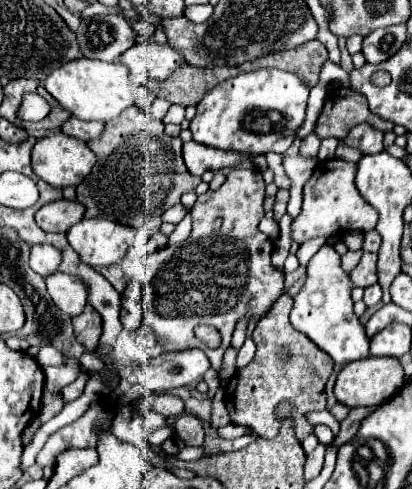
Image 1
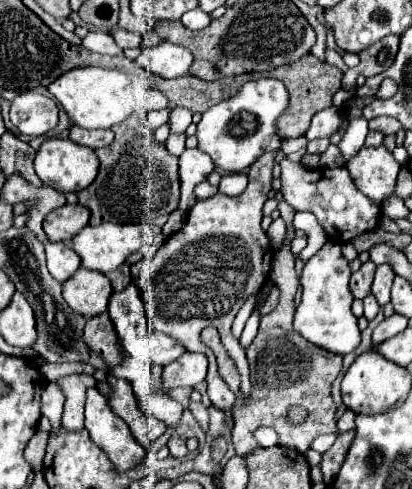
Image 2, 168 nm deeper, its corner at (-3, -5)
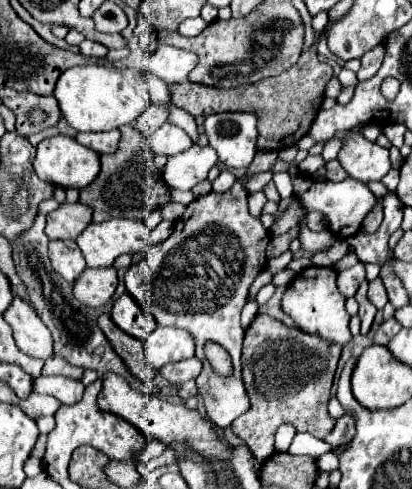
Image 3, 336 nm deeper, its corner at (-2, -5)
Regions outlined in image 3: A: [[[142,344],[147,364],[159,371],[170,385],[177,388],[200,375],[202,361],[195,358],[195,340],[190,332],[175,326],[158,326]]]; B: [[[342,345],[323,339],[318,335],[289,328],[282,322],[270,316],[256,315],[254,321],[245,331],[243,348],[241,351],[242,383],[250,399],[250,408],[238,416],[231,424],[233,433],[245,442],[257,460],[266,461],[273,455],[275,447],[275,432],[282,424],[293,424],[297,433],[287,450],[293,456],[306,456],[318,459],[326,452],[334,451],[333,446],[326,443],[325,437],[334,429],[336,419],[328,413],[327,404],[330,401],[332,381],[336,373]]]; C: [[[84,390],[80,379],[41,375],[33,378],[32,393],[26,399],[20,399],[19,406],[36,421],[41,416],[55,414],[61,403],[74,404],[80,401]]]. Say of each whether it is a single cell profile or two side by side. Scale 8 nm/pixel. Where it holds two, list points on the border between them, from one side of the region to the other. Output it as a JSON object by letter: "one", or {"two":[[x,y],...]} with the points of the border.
{"A":{"two":[[194,357],[165,363],[159,370]]},"B":{"two":[[297,433],[307,432],[315,437],[324,439]]},"C":{"two":[[32,393],[48,393],[61,402]]}}

